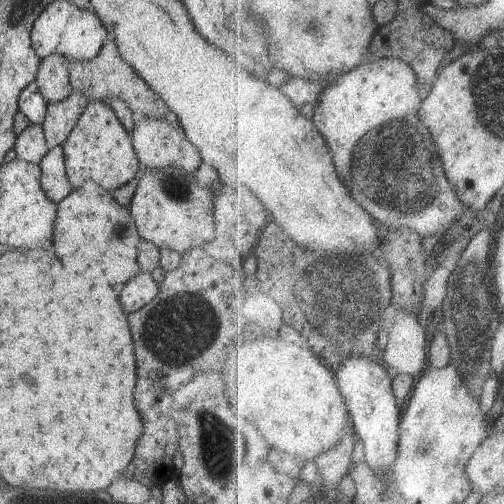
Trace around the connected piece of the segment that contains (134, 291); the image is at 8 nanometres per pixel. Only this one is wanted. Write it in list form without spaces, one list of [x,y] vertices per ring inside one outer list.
[[[140,272],[120,292],[120,304],[130,314],[149,304],[158,295],[159,286],[148,272]]]

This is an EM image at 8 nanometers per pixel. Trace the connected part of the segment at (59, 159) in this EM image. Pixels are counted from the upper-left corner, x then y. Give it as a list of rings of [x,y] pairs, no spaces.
[[[58,146],[50,149],[38,166],[42,170],[40,184],[46,192],[46,198],[54,200],[54,204],[58,205],[73,191],[67,178],[64,148]]]

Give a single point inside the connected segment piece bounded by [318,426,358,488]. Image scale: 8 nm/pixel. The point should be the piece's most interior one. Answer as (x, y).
(335, 464)

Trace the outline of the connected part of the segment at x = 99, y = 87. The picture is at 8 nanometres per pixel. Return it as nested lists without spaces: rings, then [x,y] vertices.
[[[108,35],[102,50],[93,60],[74,61],[69,68],[73,90],[84,92],[93,102],[106,102],[105,94],[124,100],[135,117],[163,118],[169,112],[167,105],[145,84],[145,81],[120,57],[114,36]]]

